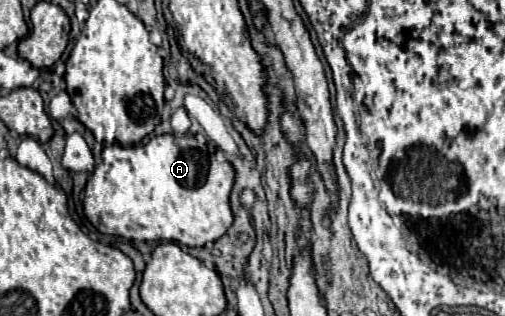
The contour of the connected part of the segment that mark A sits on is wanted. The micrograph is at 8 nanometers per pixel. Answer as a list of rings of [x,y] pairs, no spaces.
[[[157,135],[147,145],[121,147],[111,145],[101,153],[99,163],[85,187],[83,209],[93,227],[105,235],[128,241],[173,241],[187,247],[203,247],[217,241],[233,223],[229,193],[233,187],[233,167],[217,153],[201,149],[197,139],[189,135]]]

